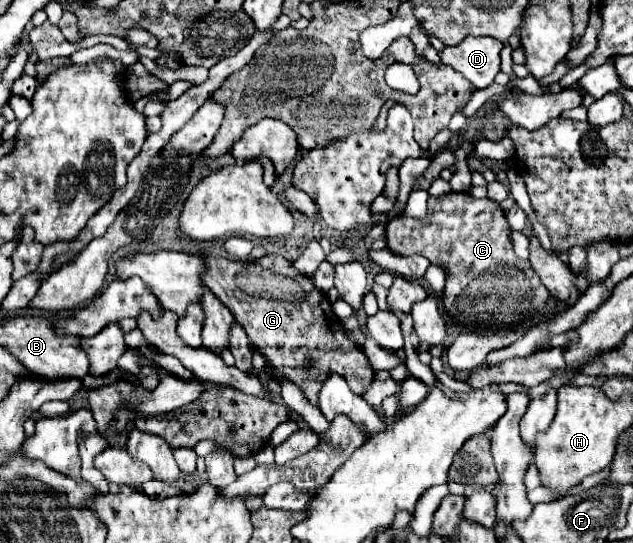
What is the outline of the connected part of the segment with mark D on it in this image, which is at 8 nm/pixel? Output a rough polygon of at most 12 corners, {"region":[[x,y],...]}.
{"region":[[468,36],[440,58],[476,88],[500,72],[502,42]]}

